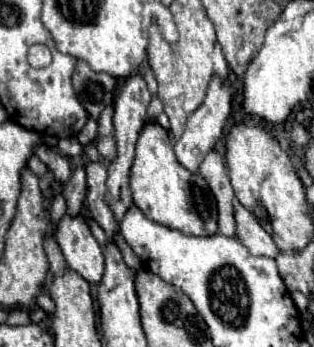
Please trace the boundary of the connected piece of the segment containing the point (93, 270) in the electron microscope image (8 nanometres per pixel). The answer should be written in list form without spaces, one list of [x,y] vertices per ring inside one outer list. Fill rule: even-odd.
[[[63,216],[55,238],[69,268],[81,274],[89,284],[99,284],[103,276],[103,250],[93,238],[85,218]]]

